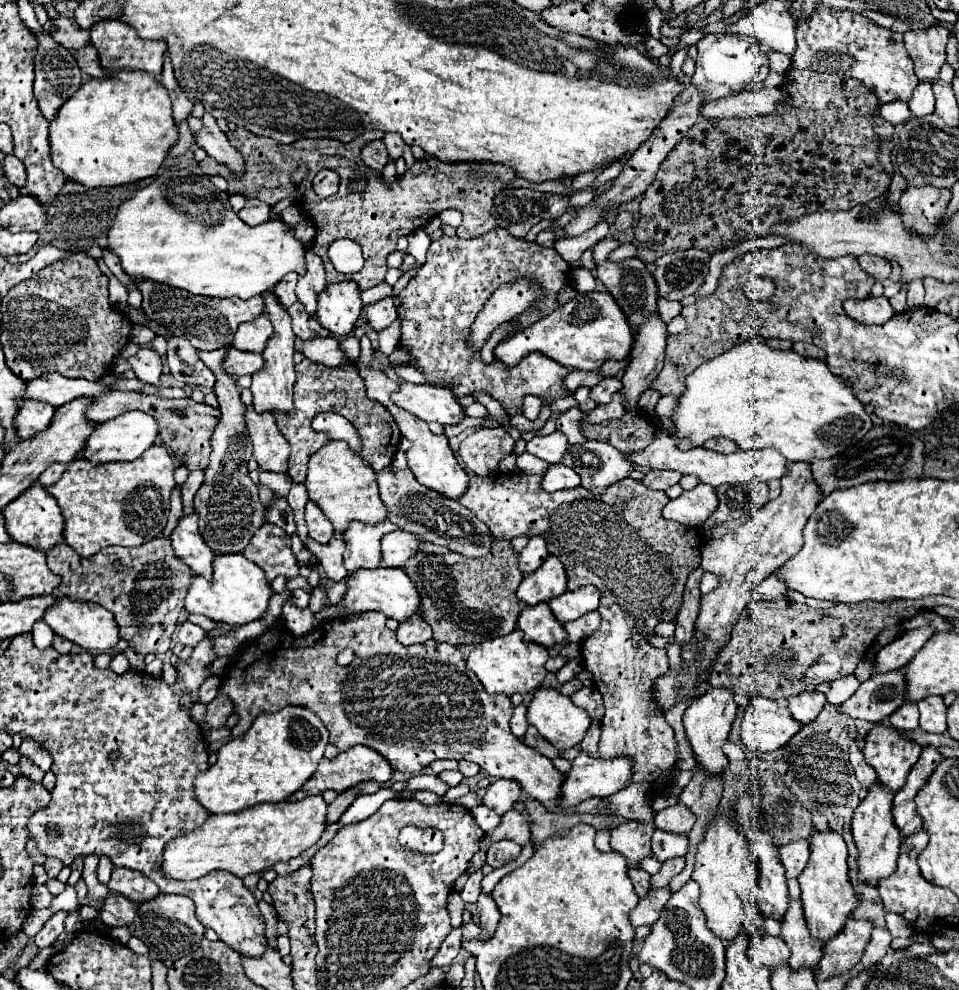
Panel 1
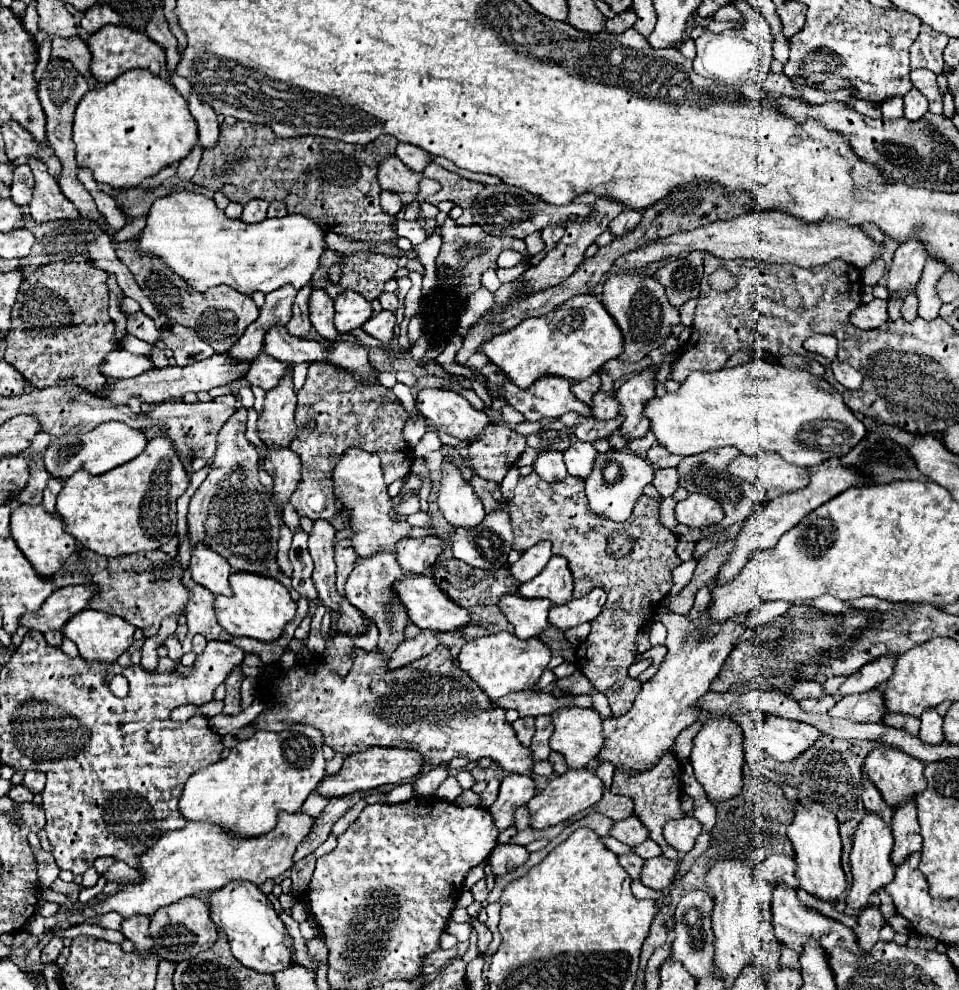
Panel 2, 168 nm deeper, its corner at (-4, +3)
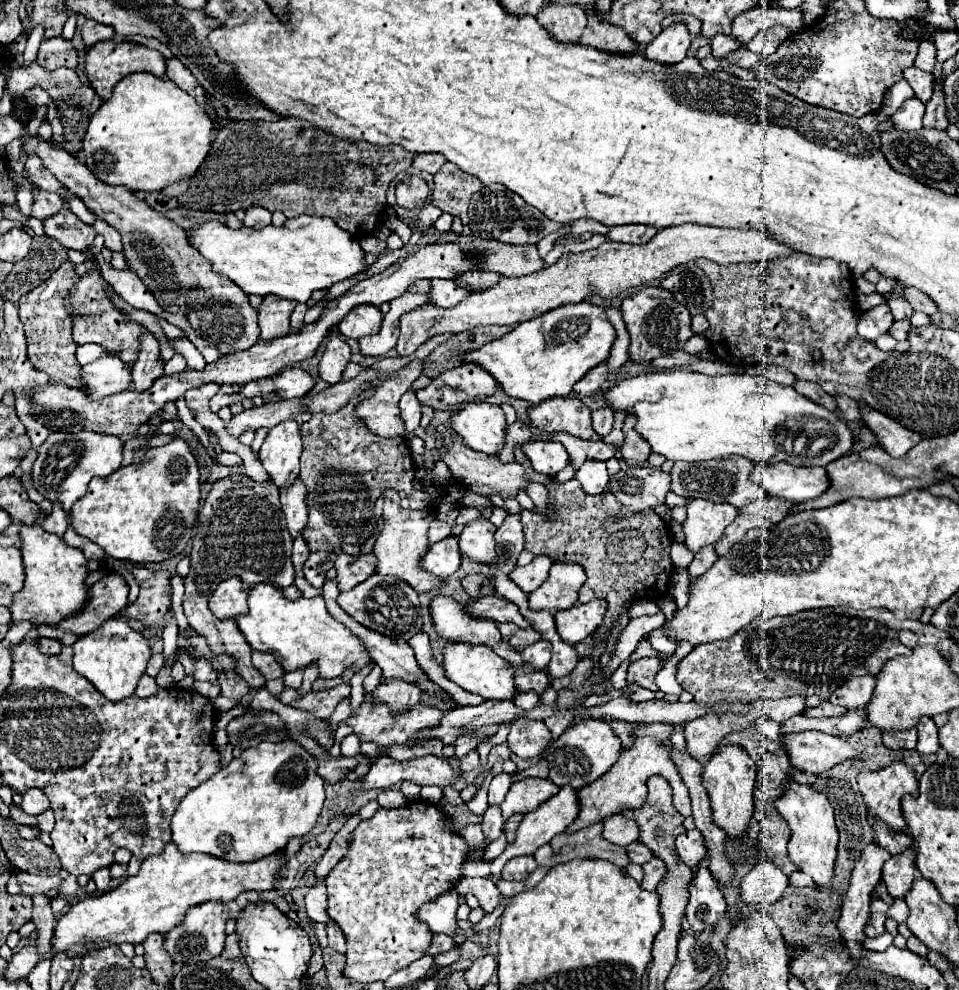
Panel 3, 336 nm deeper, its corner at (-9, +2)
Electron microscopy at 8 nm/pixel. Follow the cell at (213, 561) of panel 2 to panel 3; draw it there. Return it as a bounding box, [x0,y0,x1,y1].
[210,577,248,619]

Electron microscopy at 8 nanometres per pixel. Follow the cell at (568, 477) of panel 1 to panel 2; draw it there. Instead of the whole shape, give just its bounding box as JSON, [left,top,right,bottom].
[533,450,567,484]

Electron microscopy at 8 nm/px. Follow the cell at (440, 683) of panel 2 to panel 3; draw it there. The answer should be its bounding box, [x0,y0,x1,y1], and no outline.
[330,693,444,747]

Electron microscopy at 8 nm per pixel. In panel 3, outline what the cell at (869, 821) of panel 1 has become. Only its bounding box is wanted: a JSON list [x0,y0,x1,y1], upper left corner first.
[838,843,888,959]

